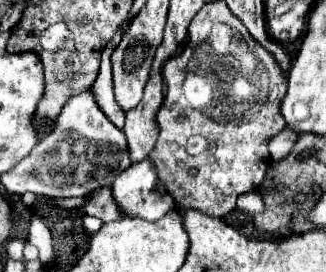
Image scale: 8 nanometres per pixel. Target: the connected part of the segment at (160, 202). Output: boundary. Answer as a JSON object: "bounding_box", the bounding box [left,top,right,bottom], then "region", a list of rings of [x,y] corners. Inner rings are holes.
{"bounding_box":[112,159,176,221],"region":[[[150,159],[132,163],[112,183],[112,193],[122,211],[130,217],[158,221],[176,207],[174,197],[158,189],[158,169]]]}

